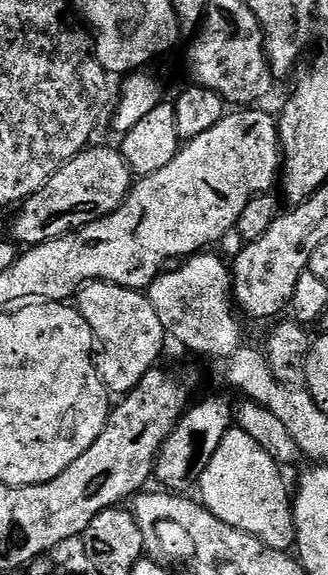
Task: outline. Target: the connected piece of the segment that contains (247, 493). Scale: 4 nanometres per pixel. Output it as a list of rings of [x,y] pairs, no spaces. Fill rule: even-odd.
[[[231,426],[216,454],[212,454],[196,488],[202,491],[201,503],[220,518],[220,522],[228,522],[228,526],[236,526],[236,530],[260,538],[260,542],[272,546],[272,550],[290,552],[295,547],[294,505],[282,472],[280,465],[251,435],[239,426]]]

